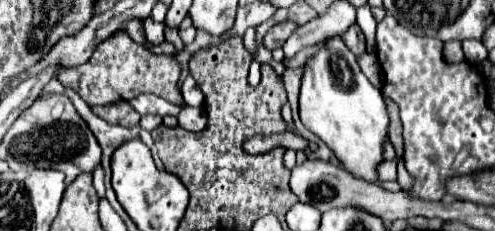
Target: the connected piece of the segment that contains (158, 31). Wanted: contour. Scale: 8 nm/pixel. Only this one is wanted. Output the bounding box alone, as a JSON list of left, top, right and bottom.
[144,18,164,44]

